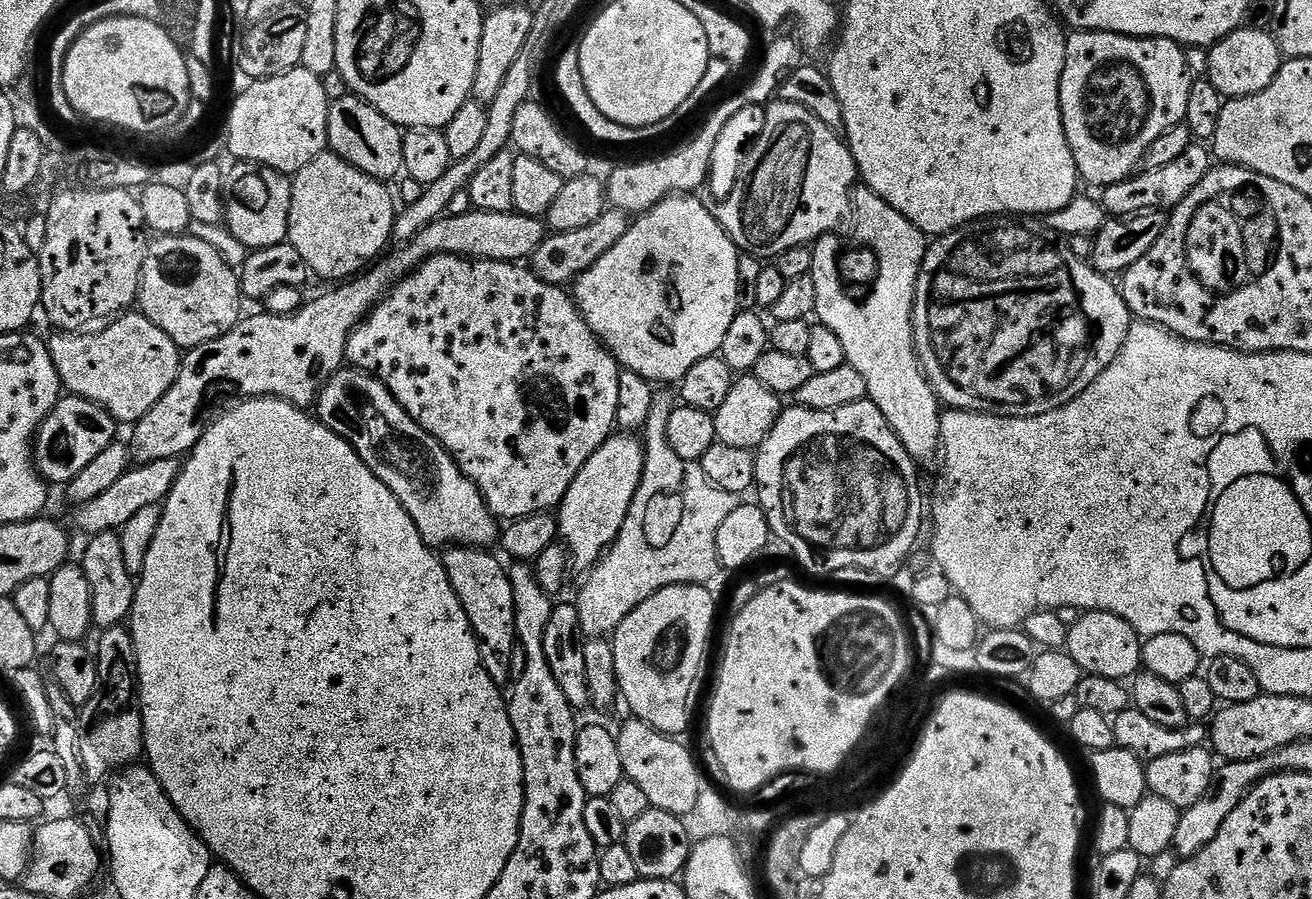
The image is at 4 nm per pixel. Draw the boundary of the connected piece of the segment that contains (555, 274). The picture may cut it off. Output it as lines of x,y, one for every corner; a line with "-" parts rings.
609,207
600,215
598,222
582,226
582,230
545,235
538,250
530,258
530,267
539,280
545,280
548,284
571,285
579,280
586,270
590,270
590,266
594,266
594,262
598,262
598,258
602,258
606,250
614,250
614,245
622,239
622,234
626,234
629,223
629,213

